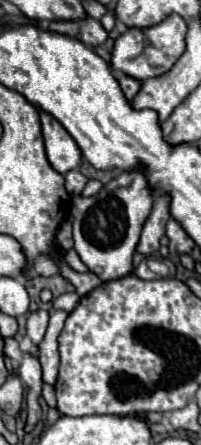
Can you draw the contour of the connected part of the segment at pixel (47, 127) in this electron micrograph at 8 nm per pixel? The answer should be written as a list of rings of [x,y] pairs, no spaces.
[[[44,111],[40,113],[40,121],[42,121],[42,135],[50,165],[62,175],[72,169],[78,169],[82,163],[82,151],[78,149],[70,133],[66,133],[66,129],[52,115]]]

